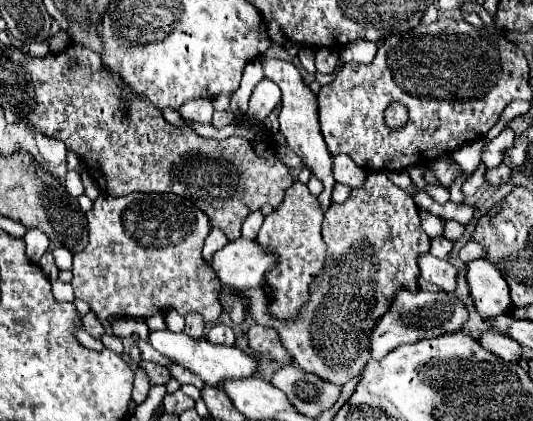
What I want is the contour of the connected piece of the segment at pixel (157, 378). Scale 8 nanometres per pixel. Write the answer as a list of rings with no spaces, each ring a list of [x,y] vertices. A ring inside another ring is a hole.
[[[140,361],[138,365],[140,365],[142,369],[146,369],[152,385],[164,385],[164,383],[170,381],[170,371],[168,371],[168,367],[156,365],[156,363],[150,363],[150,361],[144,361],[144,363]]]

